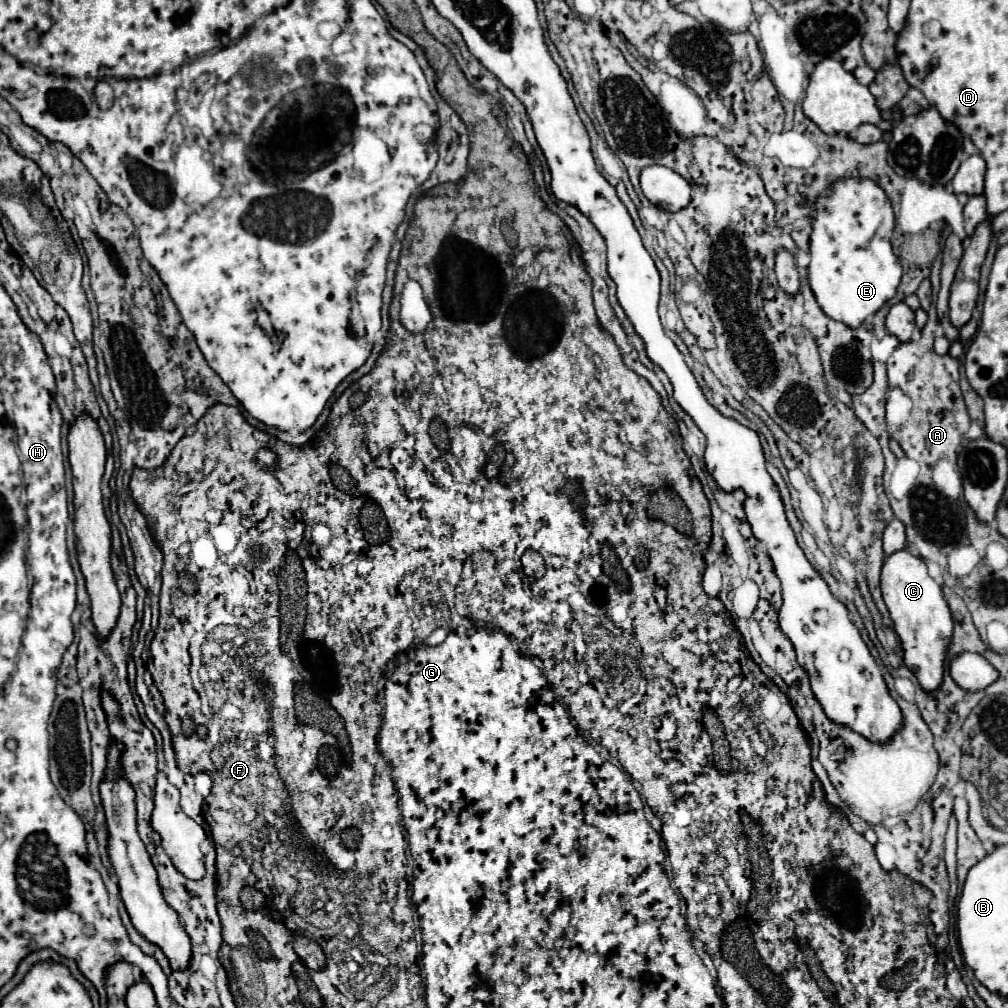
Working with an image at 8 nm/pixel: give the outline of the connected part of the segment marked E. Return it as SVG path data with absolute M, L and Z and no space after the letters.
M866 178L838 180L830 186L830 196L816 202L810 236L812 262L808 272L812 292L830 318L858 328L894 298L902 266L892 252L892 232L892 204L886 194Z

